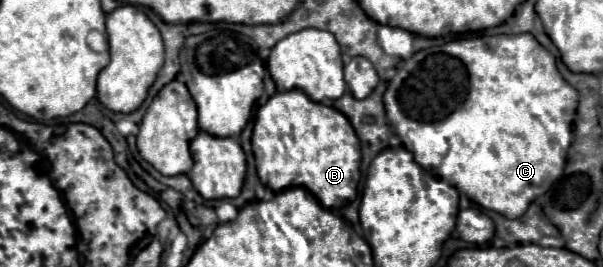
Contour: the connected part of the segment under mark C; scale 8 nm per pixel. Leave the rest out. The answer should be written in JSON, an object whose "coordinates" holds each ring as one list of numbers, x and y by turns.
{"coordinates":[[517,34,517,36,477,36,477,38,459,38,451,40,443,46,433,46,427,50,415,52,409,60,403,60,397,64,397,74,389,80,389,86,385,90,385,112,389,118,389,124,395,128,401,144,413,154,415,162,429,174,435,174,437,178,449,182,459,192,467,194,473,202,479,206,499,212,505,218,519,218,527,206,541,194,545,194,563,174,567,148,571,144,571,124,577,110,577,90,569,86,563,76,559,74,555,66,555,58,531,36,531,34]]}

